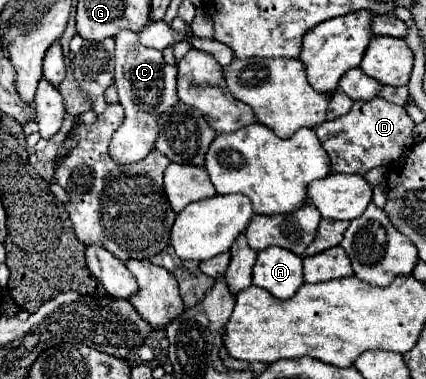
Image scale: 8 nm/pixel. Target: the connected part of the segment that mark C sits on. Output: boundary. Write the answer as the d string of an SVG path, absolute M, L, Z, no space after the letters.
M132 30L120 32L116 38L116 88L120 104L124 108L124 122L114 132L110 142L110 158L118 164L132 164L146 158L154 150L154 140L158 136L158 116L178 102L176 94L176 64L166 64L162 52L144 48Z

